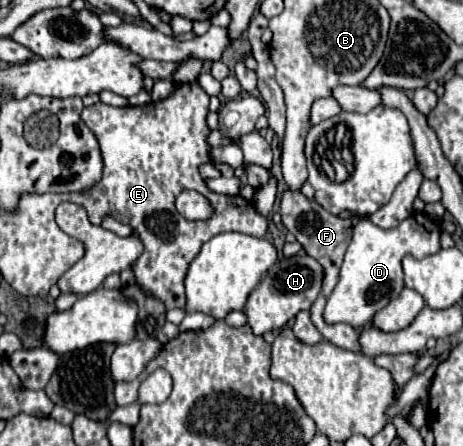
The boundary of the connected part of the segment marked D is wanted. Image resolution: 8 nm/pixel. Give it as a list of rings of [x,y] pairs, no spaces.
[[[413,213],[393,229],[381,229],[373,225],[369,217],[361,217],[353,229],[353,239],[347,247],[339,281],[333,293],[327,297],[323,311],[325,323],[347,323],[355,329],[371,325],[375,313],[403,291],[401,259],[407,253],[413,257],[425,257],[437,253],[439,249],[439,227],[425,213]]]

